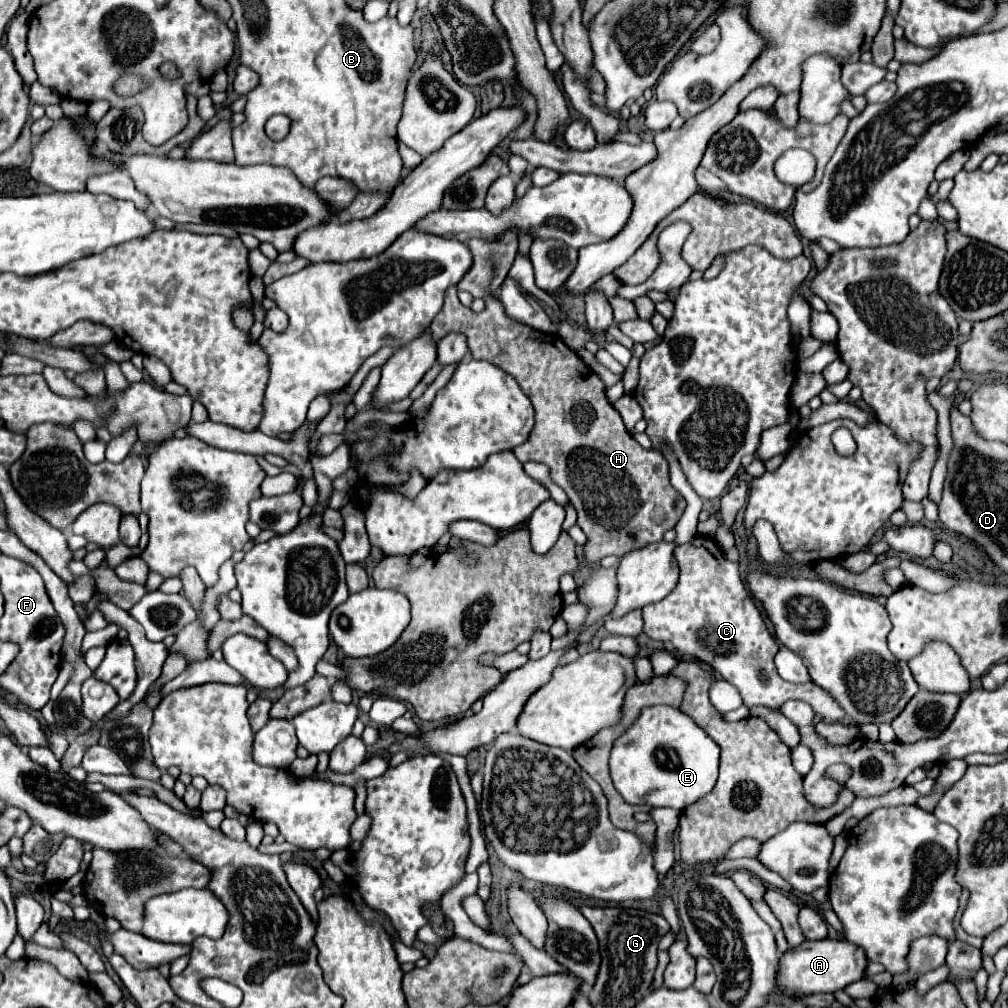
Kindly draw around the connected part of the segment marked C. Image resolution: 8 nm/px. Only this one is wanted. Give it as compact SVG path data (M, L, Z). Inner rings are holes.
M697 535L693 541L675 547L675 559L679 563L679 581L675 589L661 601L643 607L645 615L645 627L643 631L657 641L671 641L683 655L689 655L701 663L707 663L715 675L723 677L731 685L735 685L745 701L747 707L753 705L765 705L771 709L779 709L785 701L789 699L799 699L805 701L813 707L817 715L823 717L823 723L853 723L851 719L845 717L845 711L815 683L789 683L783 681L777 673L777 667L773 663L779 643L773 639L773 635L767 631L767 625L761 617L759 607L755 605L755 597L751 595L747 583L741 579L739 565L725 559L723 551L717 547L717 543L711 537Z

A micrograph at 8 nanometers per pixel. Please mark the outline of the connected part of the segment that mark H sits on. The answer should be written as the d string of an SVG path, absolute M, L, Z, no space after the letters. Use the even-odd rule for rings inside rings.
M455 285L447 289L443 309L435 315L429 329L435 341L449 331L465 333L473 359L489 361L505 373L513 375L523 393L531 399L535 409L535 425L529 433L529 439L515 447L513 453L521 463L539 461L549 465L551 479L567 493L577 509L577 525L587 535L583 553L589 565L601 561L607 555L623 557L633 549L643 549L651 543L657 543L663 539L665 531L677 525L687 507L687 501L671 487L665 457L655 449L643 449L631 437L619 411L607 401L603 381L591 373L591 369L577 357L573 349L565 345L561 337L531 331L531 327L523 327L521 323L511 323L511 319L503 315L503 307L497 299L489 299L483 313L473 313L469 307L459 303Z

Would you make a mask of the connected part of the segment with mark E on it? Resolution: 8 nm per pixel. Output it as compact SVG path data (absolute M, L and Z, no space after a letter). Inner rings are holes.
M667 705L645 707L635 723L613 743L609 757L609 771L615 789L629 805L647 803L651 807L673 807L683 811L687 805L695 803L703 795L707 795L717 783L717 767L719 767L719 745L681 709Z

